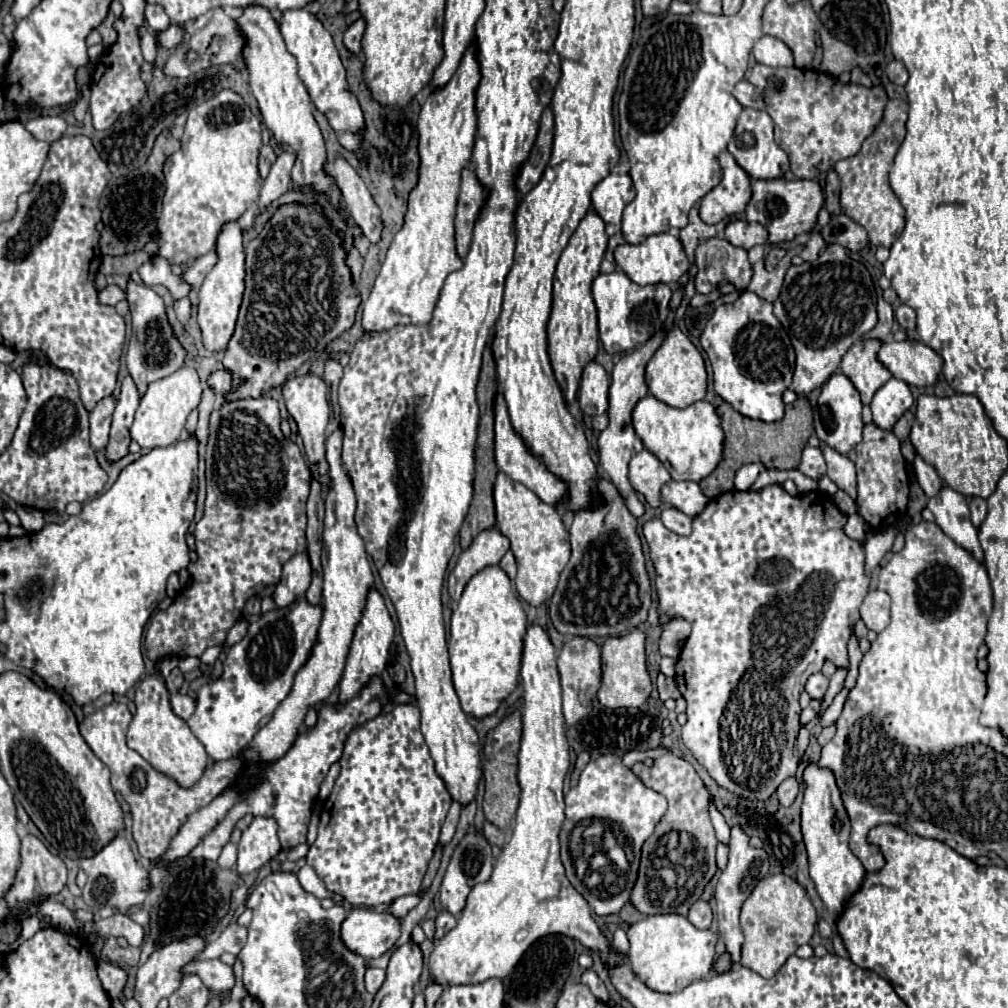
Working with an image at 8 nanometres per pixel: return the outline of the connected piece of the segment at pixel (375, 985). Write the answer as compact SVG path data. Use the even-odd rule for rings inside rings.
M373 967L367 969L367 973L365 973L365 987L367 987L367 991L371 995L375 995L379 991L383 981L385 981L385 969L373 969Z

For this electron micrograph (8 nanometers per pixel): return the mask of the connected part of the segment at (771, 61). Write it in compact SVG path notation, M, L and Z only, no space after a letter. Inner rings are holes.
M761 37L755 47L753 47L753 57L757 63L767 65L767 67L791 67L793 65L793 55L791 49L777 37Z

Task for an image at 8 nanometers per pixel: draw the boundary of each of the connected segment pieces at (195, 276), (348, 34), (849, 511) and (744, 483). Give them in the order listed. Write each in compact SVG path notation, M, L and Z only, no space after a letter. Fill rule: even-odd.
M211 249L207 255L199 257L191 267L187 267L187 271L183 273L183 279L185 279L187 283L191 283L191 285L197 289L197 287L201 287L205 275L213 269L215 263L217 263L217 251Z
M357 19L343 35L343 43L349 51L353 51L353 55L359 55L361 53L361 37L363 37L363 31L365 31L365 21L363 19Z
M837 491L837 493L833 495L833 503L835 503L837 509L839 509L841 513L845 513L845 515L853 515L853 513L857 513L857 505L855 505L855 501L853 501L845 491Z
M761 463L743 465L743 467L737 471L737 475L735 475L735 489L737 489L737 491L747 491L763 469L765 469L765 467L763 467Z

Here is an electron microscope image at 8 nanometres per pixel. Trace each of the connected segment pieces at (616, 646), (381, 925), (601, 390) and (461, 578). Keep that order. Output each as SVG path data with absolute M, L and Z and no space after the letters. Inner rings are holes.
M633 629L621 637L609 637L601 647L601 665L603 679L597 691L597 699L601 705L615 707L639 707L651 695L651 679L645 667L645 635L639 629Z
M353 907L341 923L341 941L365 959L381 957L399 939L399 919L383 909Z
M591 361L583 369L581 385L577 391L577 399L583 413L593 417L593 415L603 415L607 411L609 386L610 375L605 373L605 369L599 363Z
M497 527L481 531L471 541L471 545L459 555L459 561L447 579L451 599L459 601L467 581L483 567L499 563L507 551L509 551L509 539Z

